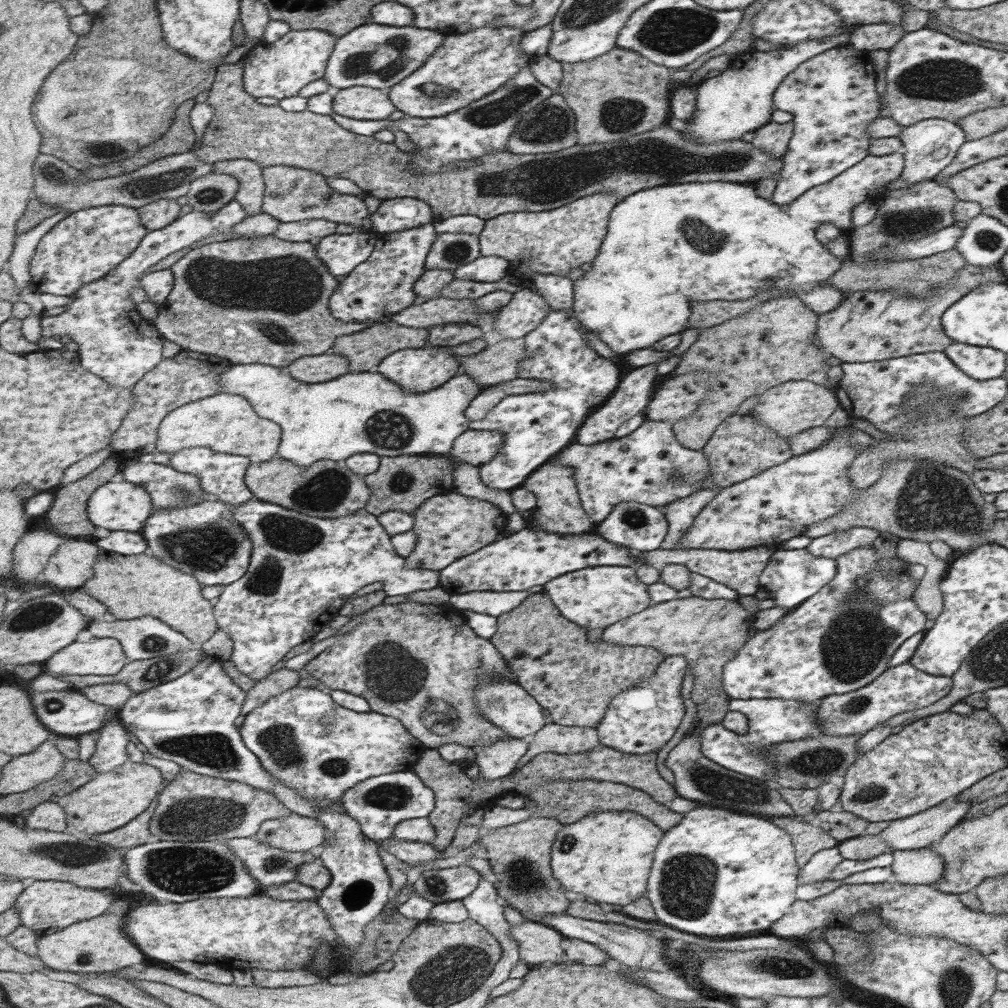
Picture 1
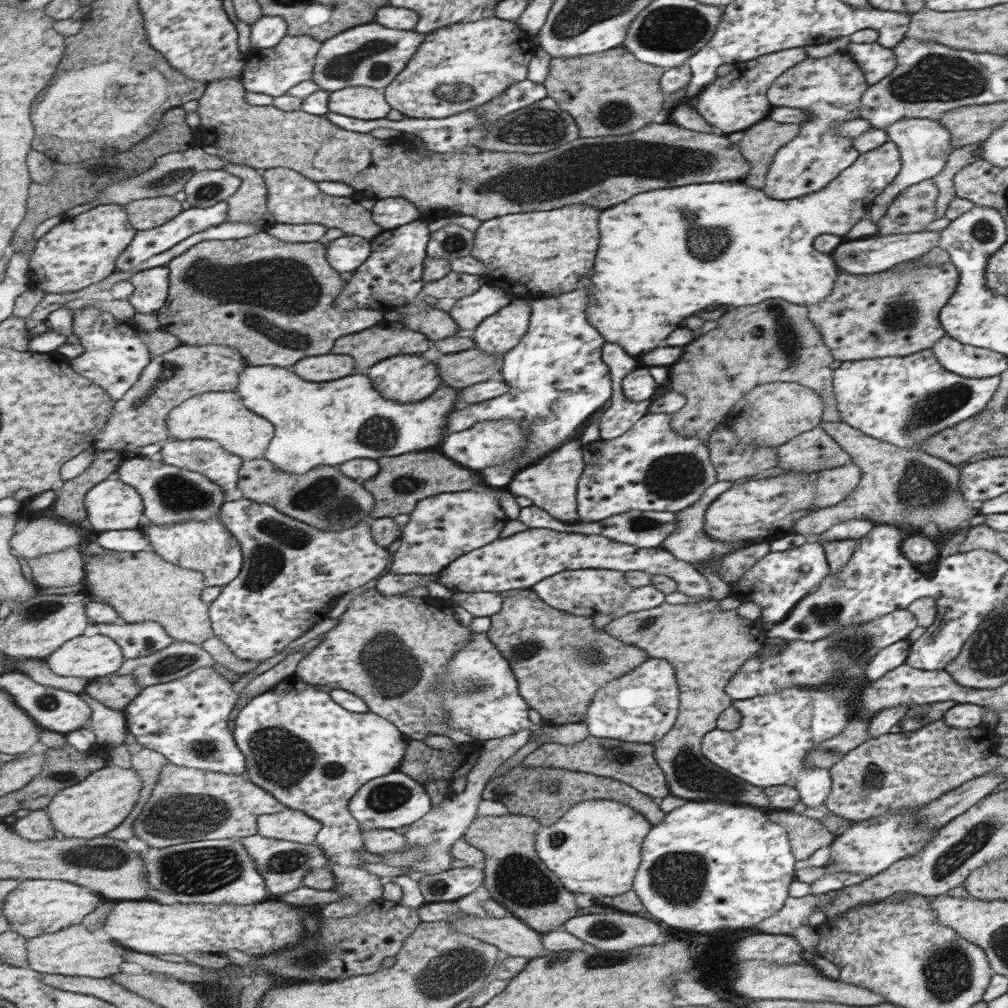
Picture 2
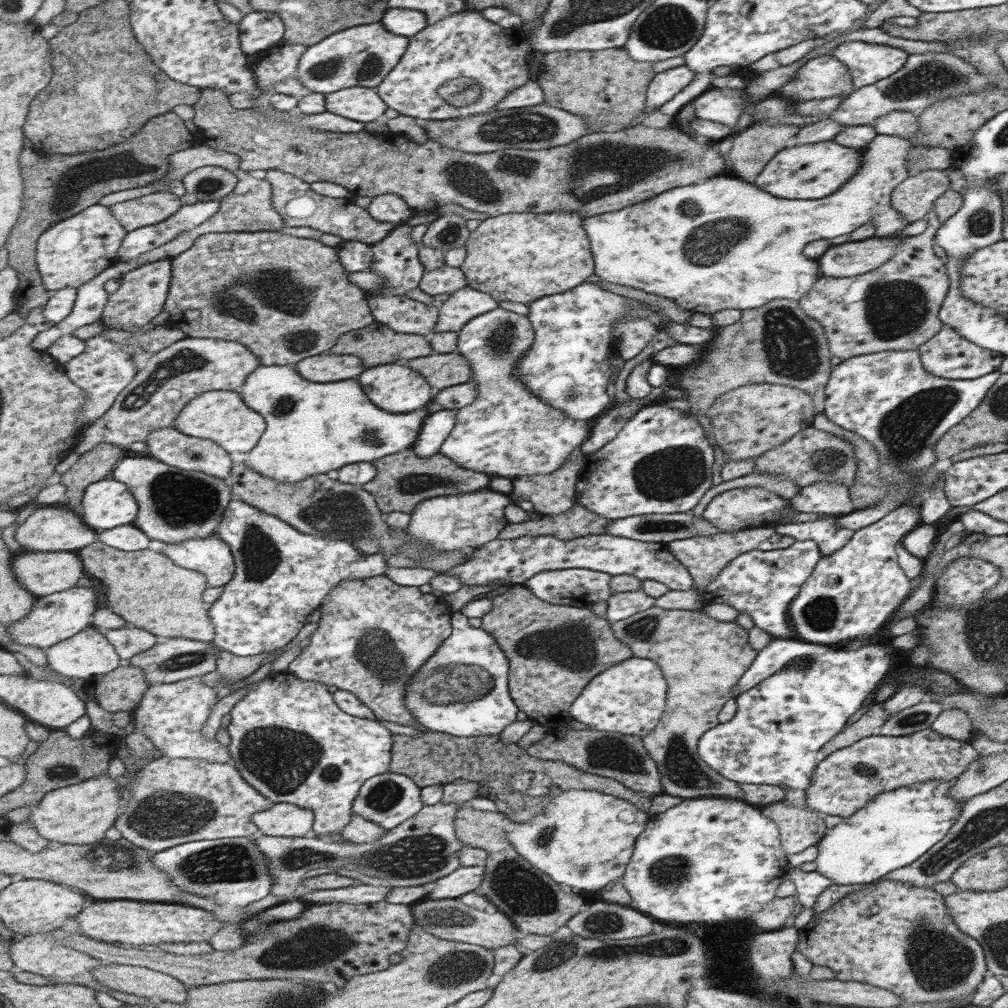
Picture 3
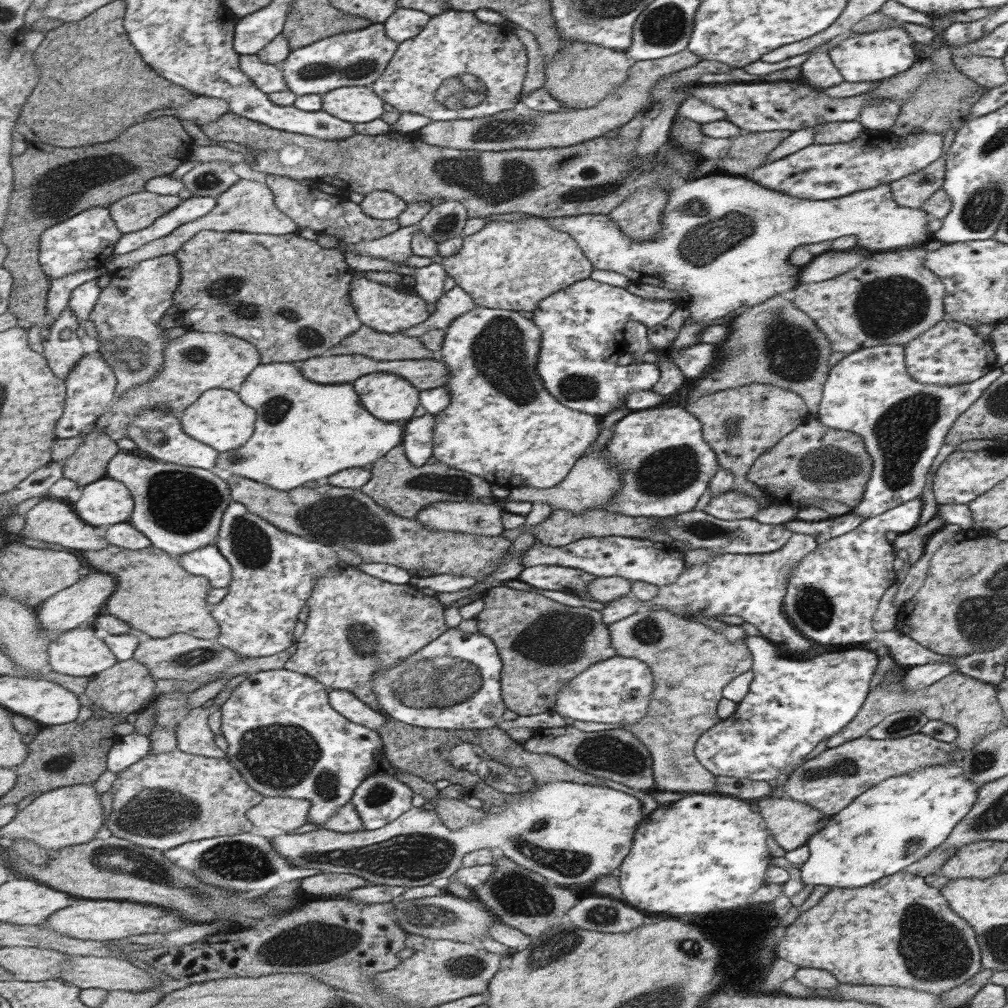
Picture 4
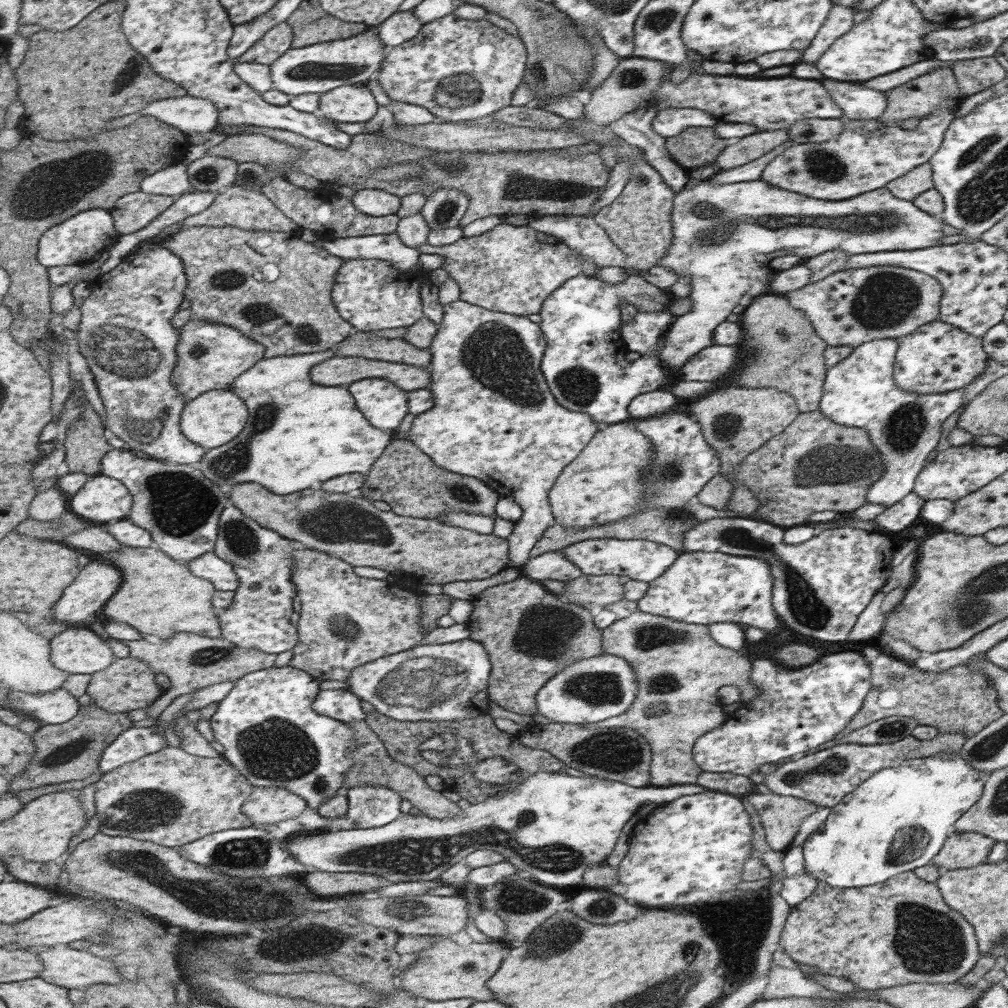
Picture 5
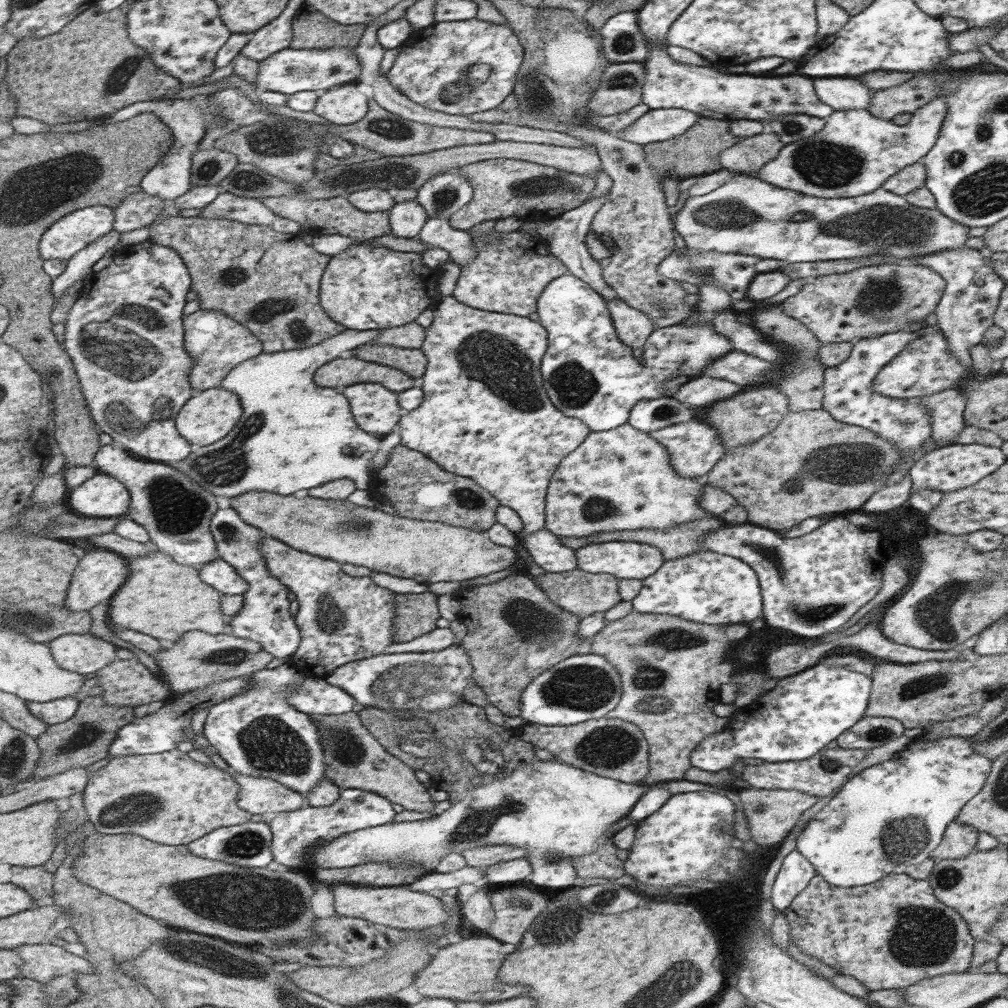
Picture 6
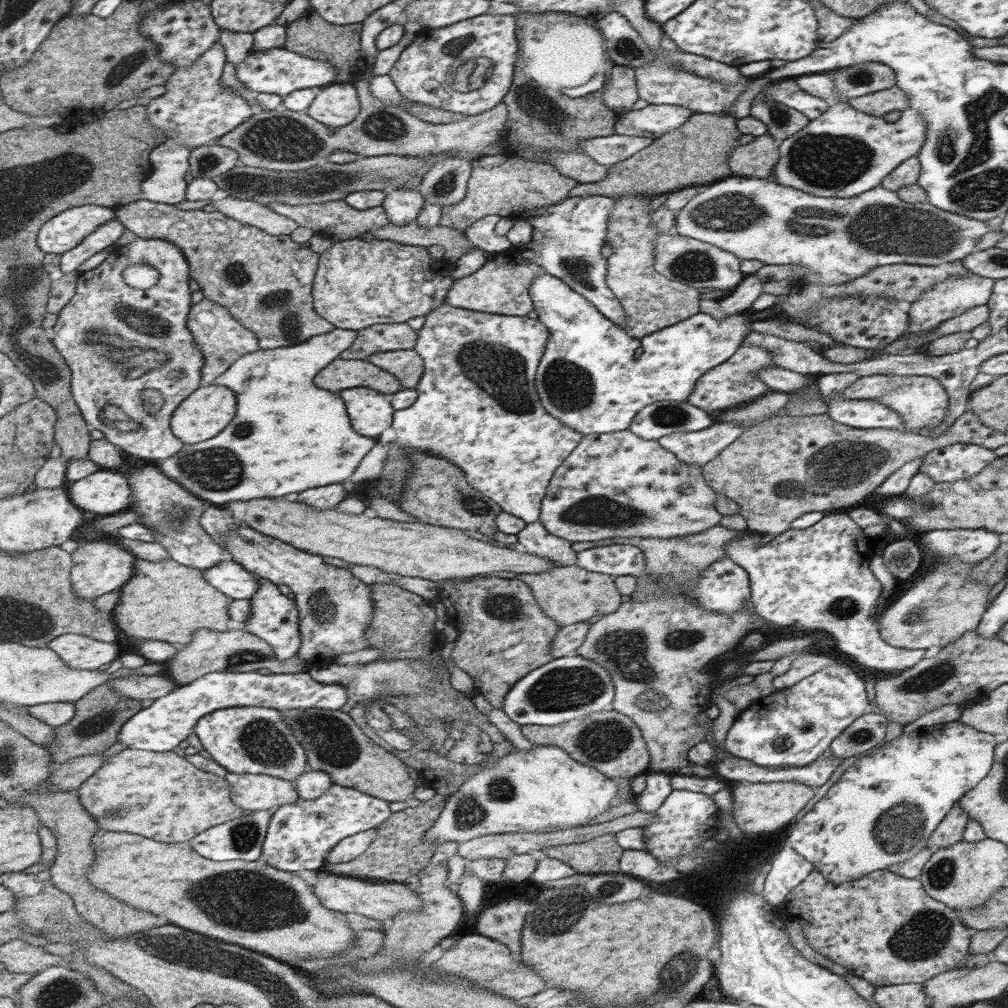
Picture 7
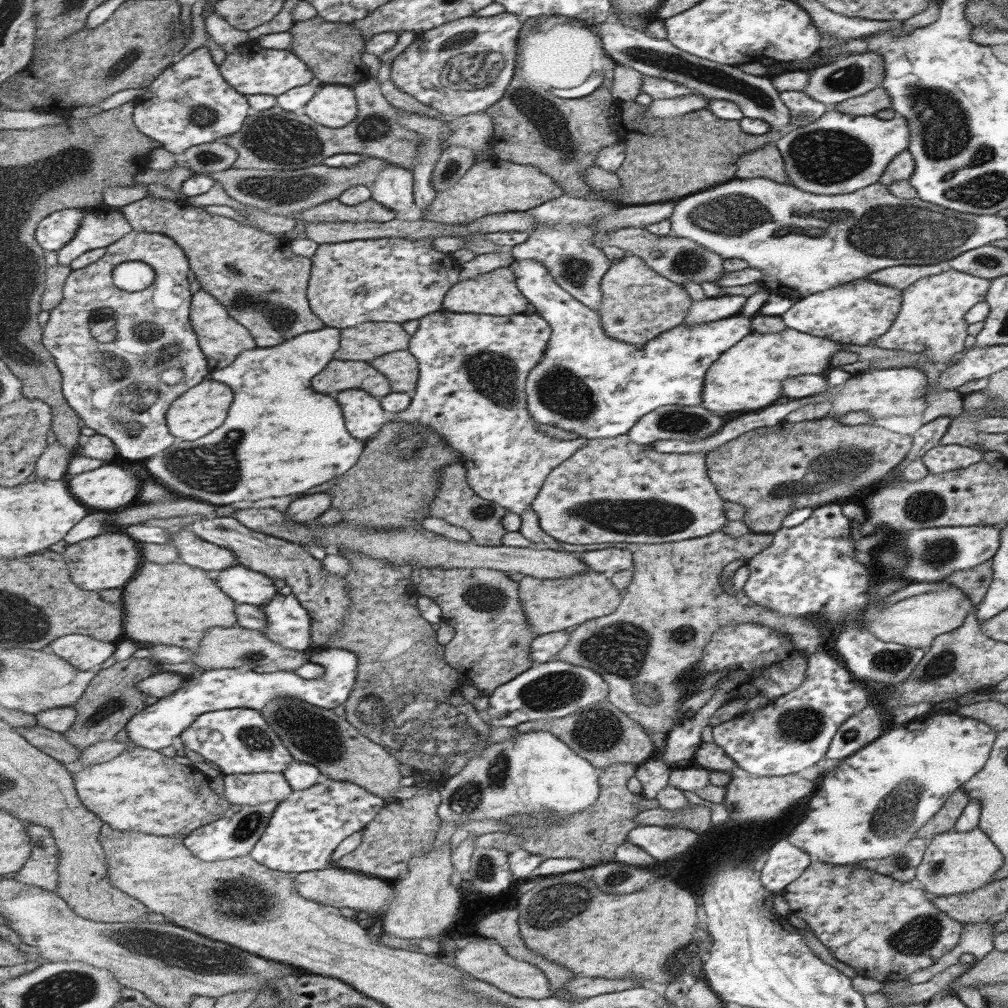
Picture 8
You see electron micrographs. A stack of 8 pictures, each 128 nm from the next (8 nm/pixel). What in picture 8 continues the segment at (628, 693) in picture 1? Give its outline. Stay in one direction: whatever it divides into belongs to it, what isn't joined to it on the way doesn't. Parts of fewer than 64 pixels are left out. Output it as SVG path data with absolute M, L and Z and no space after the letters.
M549 660L533 664L509 682L499 685L494 693L488 696L487 709L480 714L490 730L493 726L507 728L525 721L563 717L579 712L583 707L597 705L608 697L609 684L597 671L561 660Z

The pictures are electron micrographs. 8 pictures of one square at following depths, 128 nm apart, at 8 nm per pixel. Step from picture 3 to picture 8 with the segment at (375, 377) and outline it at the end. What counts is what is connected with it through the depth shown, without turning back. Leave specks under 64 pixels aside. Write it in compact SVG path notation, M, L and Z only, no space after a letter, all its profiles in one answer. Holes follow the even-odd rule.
M441 309L439 313L427 314L425 317L418 319L418 327L415 332L410 335L409 344L406 348L409 354L413 355L418 361L418 382L417 388L411 393L409 404L399 413L393 413L390 422L403 423L419 423L423 427L427 427L433 433L439 435L441 440L445 441L451 449L459 452L463 457L463 465L467 470L467 482L469 482L471 490L478 495L479 498L485 498L488 501L498 503L499 506L505 507L506 512L519 515L531 506L531 501L538 496L539 489L542 488L543 479L549 474L551 469L555 468L559 463L569 458L575 450L579 450L585 439L560 440L544 435L537 429L535 422L531 418L526 408L526 380L527 373L539 362L544 354L545 346L550 335L550 328L546 319L542 319L538 314L525 312L512 314L509 316L493 316L488 314L457 314ZM349 389L336 393L335 397L343 408L347 430L353 438L369 440L375 432L385 427L382 403L379 397L367 394L365 390Z

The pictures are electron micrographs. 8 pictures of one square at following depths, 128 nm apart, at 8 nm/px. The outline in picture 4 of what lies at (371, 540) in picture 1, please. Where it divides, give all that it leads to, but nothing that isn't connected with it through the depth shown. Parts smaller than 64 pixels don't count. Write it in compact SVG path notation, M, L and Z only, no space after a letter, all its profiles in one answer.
M236 500L223 515L215 544L234 568L229 595L212 607L222 627L217 641L246 657L266 657L291 648L299 612L309 604L318 578L345 563L340 548L281 530Z

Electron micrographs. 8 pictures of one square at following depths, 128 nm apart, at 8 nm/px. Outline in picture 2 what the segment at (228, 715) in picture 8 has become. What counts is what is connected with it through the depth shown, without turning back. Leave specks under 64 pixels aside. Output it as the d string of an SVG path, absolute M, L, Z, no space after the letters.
M296 674L285 677L273 689L252 699L238 712L235 721L235 742L245 754L250 781L274 794L287 808L301 810L323 824L316 844L326 852L328 865L337 877L337 886L333 890L343 893L343 898L325 904L321 918L358 915L365 905L381 900L383 888L379 876L361 868L365 862L360 859L359 853L366 851L361 842L358 822L349 811L349 801L367 781L397 770L403 762L403 753L407 752L408 737L394 723L377 714L348 711L334 702L330 692L315 688L315 685L301 680Z

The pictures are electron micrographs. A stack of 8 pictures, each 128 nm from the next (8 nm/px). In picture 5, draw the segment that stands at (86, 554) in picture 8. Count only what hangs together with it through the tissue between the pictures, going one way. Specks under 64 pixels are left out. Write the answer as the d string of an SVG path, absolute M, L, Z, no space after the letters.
M93 560L88 562L81 570L79 576L65 588L63 596L53 608L53 618L59 622L82 622L87 623L94 618L95 612L101 610L121 588L123 584L123 574L117 570L113 564L103 562L103 560Z

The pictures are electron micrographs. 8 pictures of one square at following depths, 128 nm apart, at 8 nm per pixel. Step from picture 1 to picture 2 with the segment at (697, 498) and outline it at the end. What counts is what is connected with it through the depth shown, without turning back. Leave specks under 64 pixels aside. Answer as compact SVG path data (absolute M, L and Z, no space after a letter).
M771 467L765 469L763 472L757 473L750 477L745 477L742 479L737 479L736 481L719 481L715 484L711 484L709 488L702 493L702 496L693 505L687 506L687 509L679 510L675 512L677 515L677 524L675 524L675 532L671 532L663 542L661 542L661 548L669 551L675 559L682 559L682 562L687 562L703 579L706 579L706 584L710 587L710 594L708 594L708 599L713 601L720 601L721 599L730 595L728 584L721 581L721 578L716 574L718 570L718 563L722 557L727 554L733 553L733 550L739 550L739 548L747 548L749 545L754 545L756 542L753 539L749 541L717 541L711 539L709 535L705 534L703 531L703 514L705 509L708 507L710 502L713 502L717 496L722 492L725 492L728 488L731 488L733 484L741 484L742 482L747 482L747 480L759 480L759 478L771 478L771 476L781 476L785 474L783 469L779 467Z

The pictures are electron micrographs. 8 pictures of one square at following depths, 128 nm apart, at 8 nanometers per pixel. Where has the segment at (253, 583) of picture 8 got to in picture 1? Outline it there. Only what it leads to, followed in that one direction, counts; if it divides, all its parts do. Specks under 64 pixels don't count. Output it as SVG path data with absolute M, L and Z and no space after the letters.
M214 497L195 506L155 510L141 533L155 556L177 570L195 574L204 586L234 584L245 576L251 565L253 540L235 520L230 506Z

